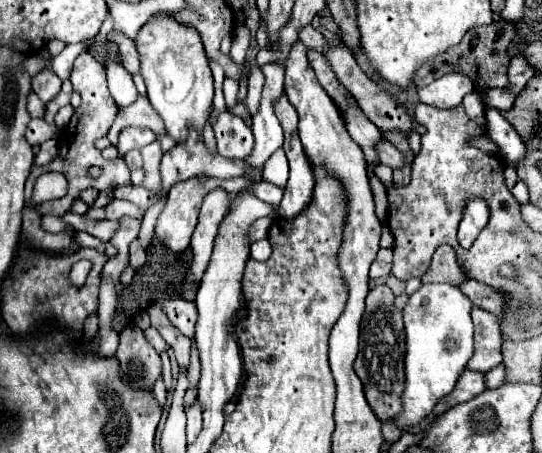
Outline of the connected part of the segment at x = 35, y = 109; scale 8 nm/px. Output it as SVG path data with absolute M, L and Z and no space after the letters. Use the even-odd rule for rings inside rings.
M31 93L29 95L29 105L27 105L27 109L29 109L29 113L31 113L31 117L43 117L45 115L45 105L41 103L41 99L35 95L35 93Z

